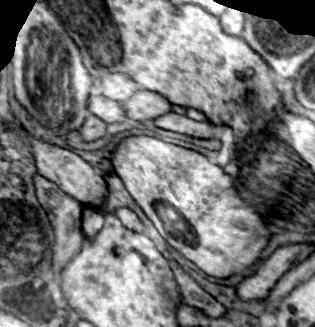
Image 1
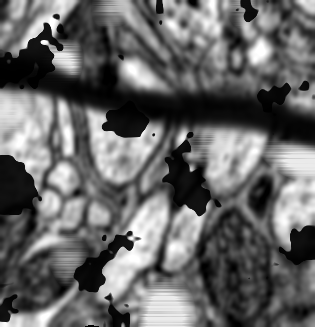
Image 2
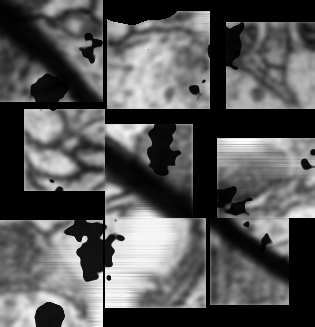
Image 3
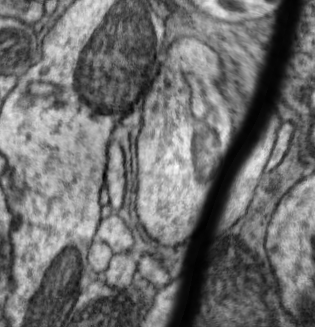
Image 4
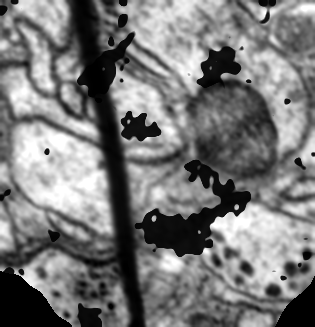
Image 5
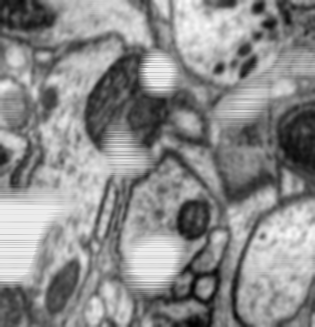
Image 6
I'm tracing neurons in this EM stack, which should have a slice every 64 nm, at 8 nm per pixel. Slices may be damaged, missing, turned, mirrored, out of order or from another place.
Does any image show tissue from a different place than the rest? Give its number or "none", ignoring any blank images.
none

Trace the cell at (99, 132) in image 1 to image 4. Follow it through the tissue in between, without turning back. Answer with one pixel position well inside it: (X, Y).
(151, 270)

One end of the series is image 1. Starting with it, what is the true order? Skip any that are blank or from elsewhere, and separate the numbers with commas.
1, 2, 4, 3, 5, 6

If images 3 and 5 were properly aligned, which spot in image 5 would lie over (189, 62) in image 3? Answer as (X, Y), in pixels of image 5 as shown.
(246, 41)

